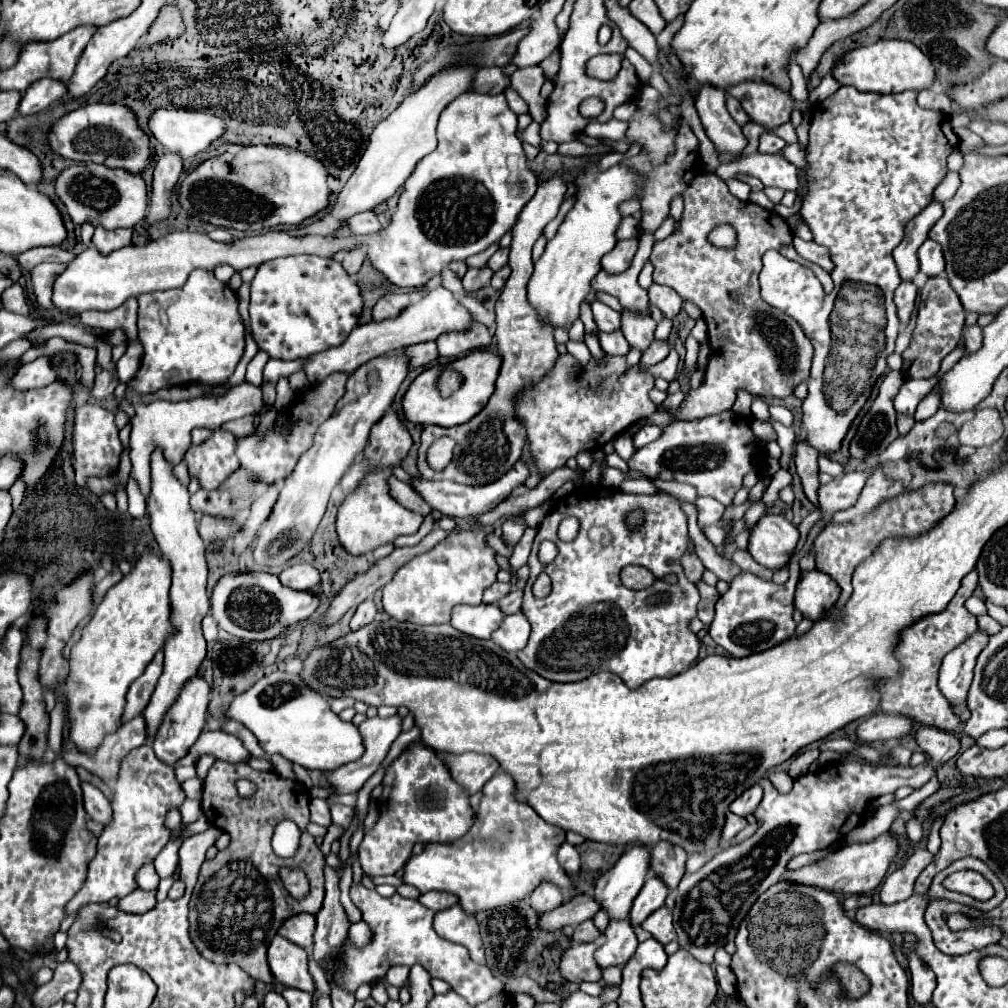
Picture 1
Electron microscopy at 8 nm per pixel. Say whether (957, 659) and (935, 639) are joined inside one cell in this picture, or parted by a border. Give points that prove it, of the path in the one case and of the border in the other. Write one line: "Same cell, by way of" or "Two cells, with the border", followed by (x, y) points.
Two cells, with the border (961, 724), (960, 716), (953, 712), (951, 704), (940, 690), (939, 671), (946, 654), (955, 650), (960, 644), (963, 644), (979, 629)

